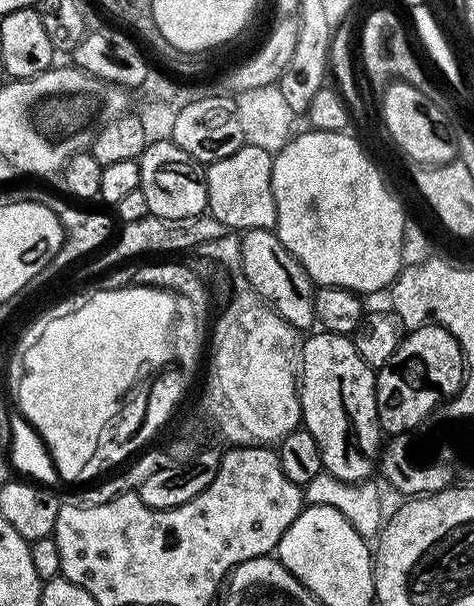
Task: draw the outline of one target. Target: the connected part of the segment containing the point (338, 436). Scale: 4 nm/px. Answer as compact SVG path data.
M324 331L309 336L304 338L299 358L303 427L319 447L324 472L341 481L368 482L378 468L383 448L383 430L377 422L374 366L361 358L349 337Z

